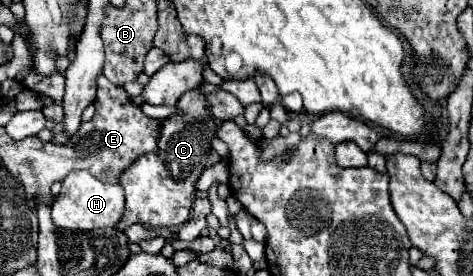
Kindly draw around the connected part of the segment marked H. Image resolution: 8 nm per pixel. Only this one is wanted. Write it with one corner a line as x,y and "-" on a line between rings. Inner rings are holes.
86,170
68,174
68,178
62,182
60,194
54,198
52,204
52,220
58,228
72,230
72,232
84,232
94,228
108,228
116,226
124,212
124,190
120,184
106,184
96,180

